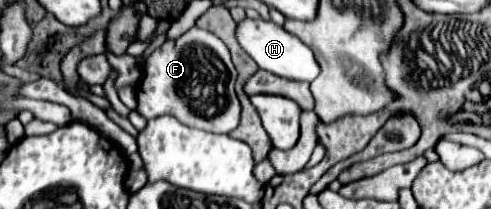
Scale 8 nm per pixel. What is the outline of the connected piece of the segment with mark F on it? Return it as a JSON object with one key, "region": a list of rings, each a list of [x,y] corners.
{"region":[[[193,26],[175,42],[167,40],[147,58],[145,76],[137,86],[137,112],[145,120],[169,114],[191,128],[229,134],[241,122],[235,80],[237,70],[225,42],[215,34]]]}

